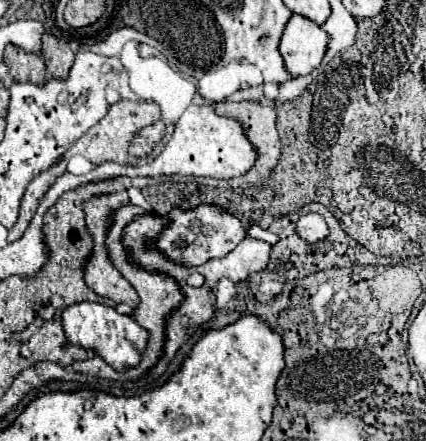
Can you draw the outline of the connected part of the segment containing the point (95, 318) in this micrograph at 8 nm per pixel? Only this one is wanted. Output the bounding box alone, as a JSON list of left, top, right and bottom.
[61,302,149,370]

